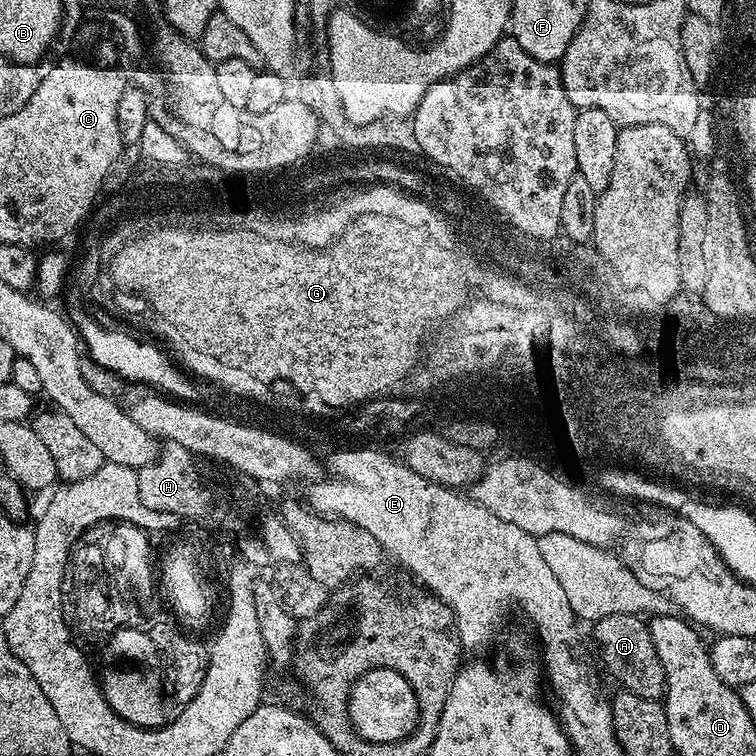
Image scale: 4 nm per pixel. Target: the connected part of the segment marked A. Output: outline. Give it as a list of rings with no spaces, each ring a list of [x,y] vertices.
[[[615,612],[595,621],[596,648],[604,668],[616,680],[621,680],[627,691],[642,698],[660,700],[664,694],[664,667],[658,662],[658,650],[654,650],[654,638],[648,624],[631,612]]]

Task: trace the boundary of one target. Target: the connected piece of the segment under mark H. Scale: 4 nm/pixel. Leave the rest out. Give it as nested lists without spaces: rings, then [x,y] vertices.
[[[173,440],[163,441],[156,461],[145,465],[136,474],[138,494],[145,506],[150,510],[174,514],[188,522],[199,518],[212,504],[214,492],[200,481],[200,472],[196,469],[196,464],[197,457],[193,456],[190,450],[186,450],[186,446],[178,446],[178,442]]]

